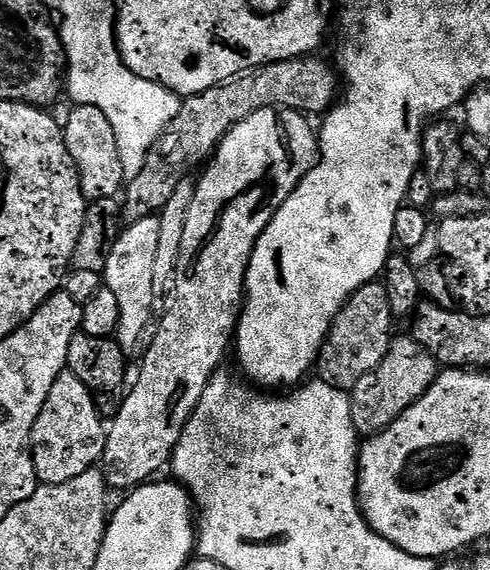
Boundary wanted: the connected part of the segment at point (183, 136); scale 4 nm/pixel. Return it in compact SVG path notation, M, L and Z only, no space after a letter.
M298 55L286 61L276 61L270 65L264 65L253 69L250 73L240 73L232 77L230 81L222 85L211 87L202 93L196 93L184 98L179 107L179 115L171 119L171 123L165 128L165 134L149 148L147 159L143 163L143 171L135 175L124 186L123 189L123 217L126 222L147 219L148 217L160 214L163 207L167 207L175 187L183 182L185 177L190 176L194 171L200 170L217 152L218 145L222 139L232 131L243 119L255 115L260 109L294 109L297 113L306 115L324 115L333 108L339 97L339 73L325 61L320 61L317 55Z

